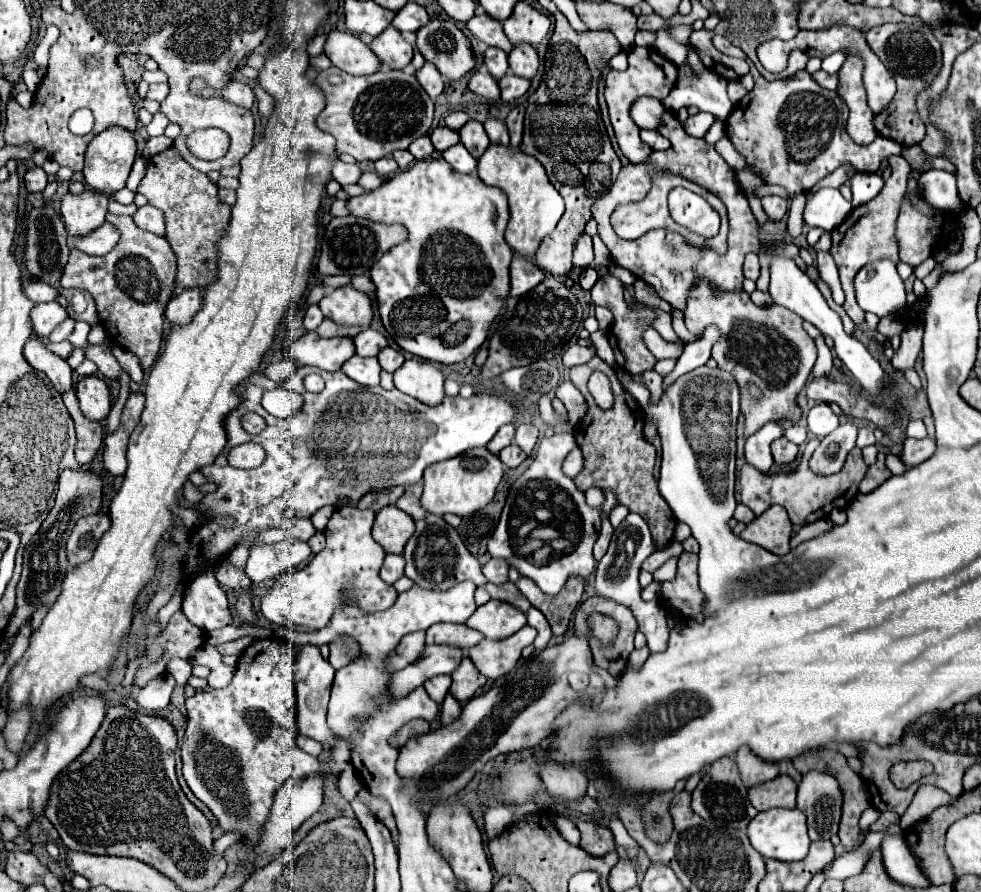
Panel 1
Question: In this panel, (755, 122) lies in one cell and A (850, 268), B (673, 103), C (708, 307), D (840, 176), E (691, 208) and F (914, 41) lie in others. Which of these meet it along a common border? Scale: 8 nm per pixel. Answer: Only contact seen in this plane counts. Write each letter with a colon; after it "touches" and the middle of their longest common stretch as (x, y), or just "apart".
A: touches (891, 155)
B: touches (730, 113)
C: apart
D: touches (830, 173)
E: apart
F: touches (891, 139)

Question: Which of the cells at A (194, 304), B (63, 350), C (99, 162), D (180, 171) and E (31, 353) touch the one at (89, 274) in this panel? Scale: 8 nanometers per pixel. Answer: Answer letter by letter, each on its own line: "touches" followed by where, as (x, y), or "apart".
A: touches (164, 309)
B: apart
C: apart
D: touches (175, 261)
E: apart

